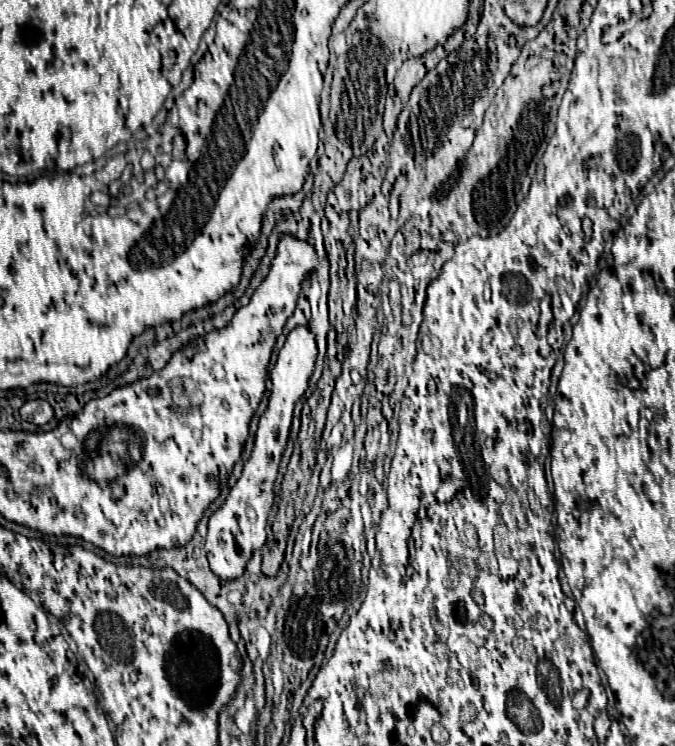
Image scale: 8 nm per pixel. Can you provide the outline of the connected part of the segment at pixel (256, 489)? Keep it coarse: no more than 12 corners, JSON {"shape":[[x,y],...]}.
{"shape":[[297,326],[271,370],[255,448],[209,518],[209,566],[245,572],[267,516],[295,402],[317,358]]}

